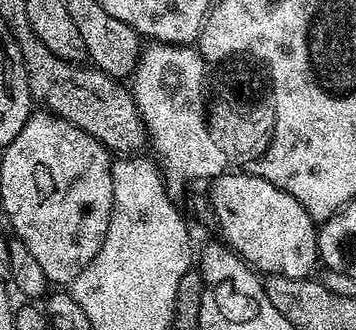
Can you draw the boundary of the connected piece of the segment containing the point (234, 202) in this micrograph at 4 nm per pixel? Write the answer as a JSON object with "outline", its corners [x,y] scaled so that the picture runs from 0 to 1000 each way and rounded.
{"outline":[[[629,521],[590,555],[587,636],[615,670],[624,730],[739,836],[857,842],[896,794],[890,676],[812,582],[680,521]]]}

